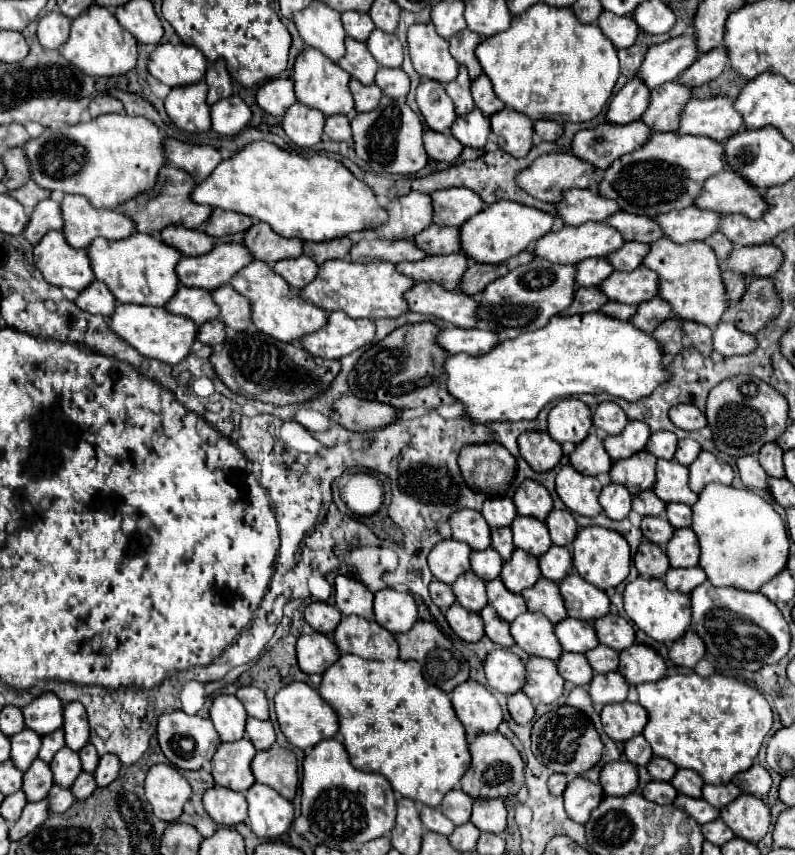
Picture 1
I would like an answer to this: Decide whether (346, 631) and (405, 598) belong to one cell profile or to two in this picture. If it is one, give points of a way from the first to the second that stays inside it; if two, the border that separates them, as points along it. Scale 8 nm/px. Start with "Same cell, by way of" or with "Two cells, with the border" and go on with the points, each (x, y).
Two cells, with the border (374, 619), (381, 626), (383, 626), (383, 628), (387, 628), (387, 630), (390, 630), (392, 633), (394, 633)

